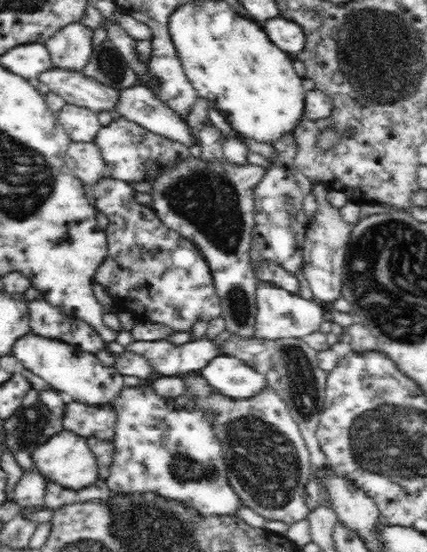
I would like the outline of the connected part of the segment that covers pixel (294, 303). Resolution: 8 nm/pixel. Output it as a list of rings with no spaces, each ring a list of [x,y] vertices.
[[[259,281],[256,289],[256,314],[251,337],[259,341],[279,341],[279,339],[302,338],[308,333],[319,330],[323,321],[325,306],[318,300],[305,299],[296,292],[290,292],[281,286],[273,286]]]

